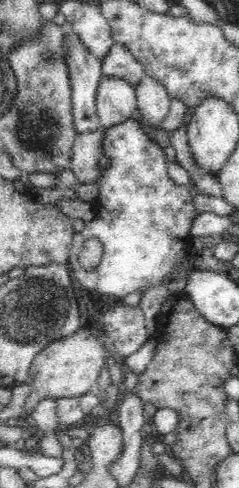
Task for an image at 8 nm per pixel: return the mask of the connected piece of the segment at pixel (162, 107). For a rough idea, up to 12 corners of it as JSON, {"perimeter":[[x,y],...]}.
{"perimeter":[[144,75],[134,85],[137,109],[160,128],[173,99],[167,89]]}

